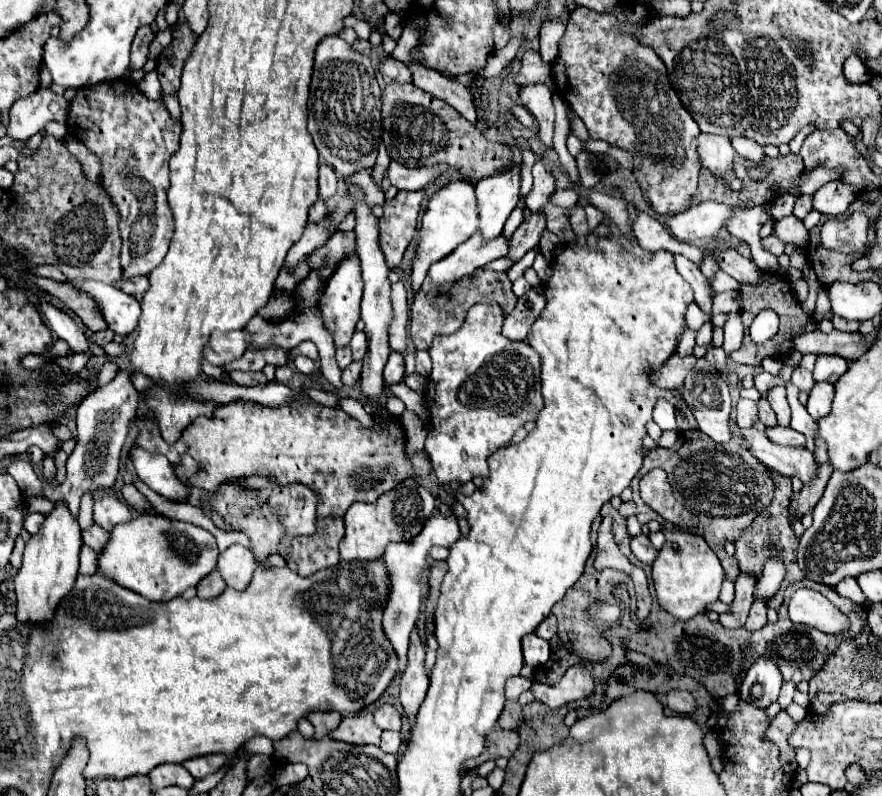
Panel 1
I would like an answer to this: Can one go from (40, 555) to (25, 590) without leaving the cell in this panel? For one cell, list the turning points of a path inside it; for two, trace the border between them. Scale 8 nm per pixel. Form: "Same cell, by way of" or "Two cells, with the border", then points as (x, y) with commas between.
Same cell, by way of (32, 571)

